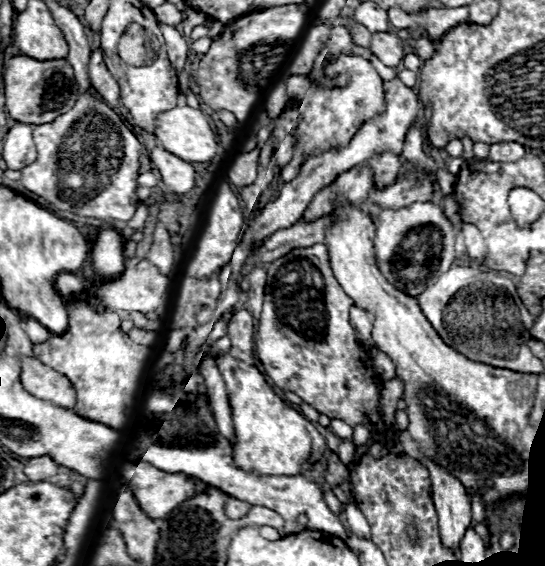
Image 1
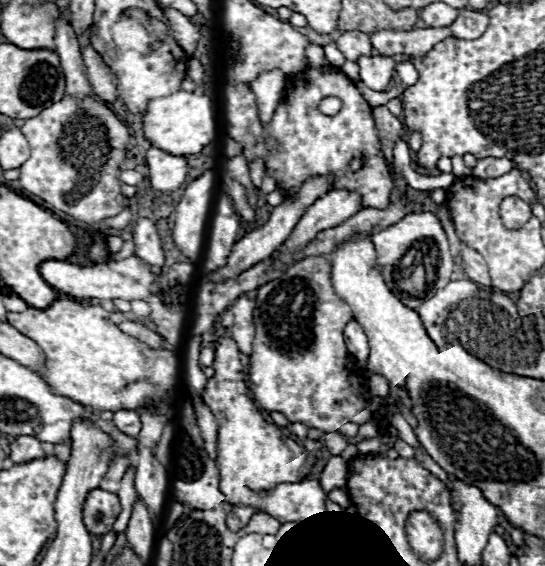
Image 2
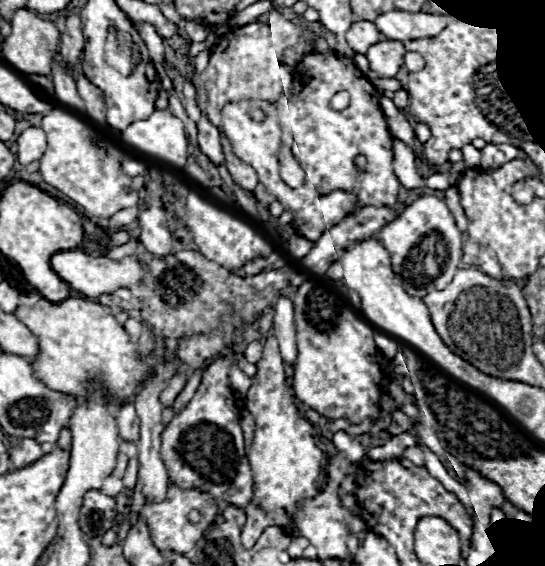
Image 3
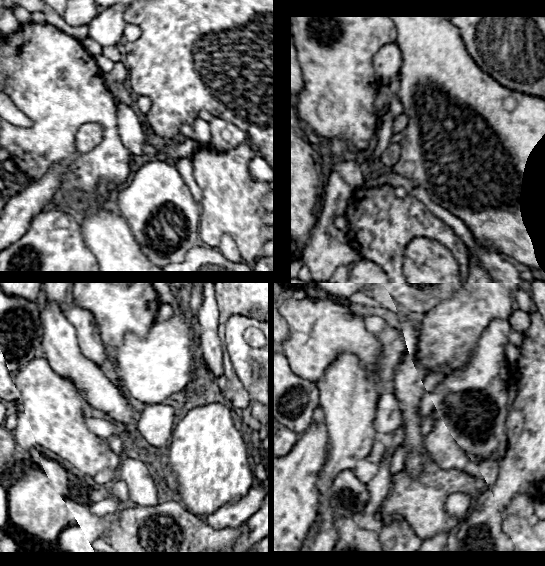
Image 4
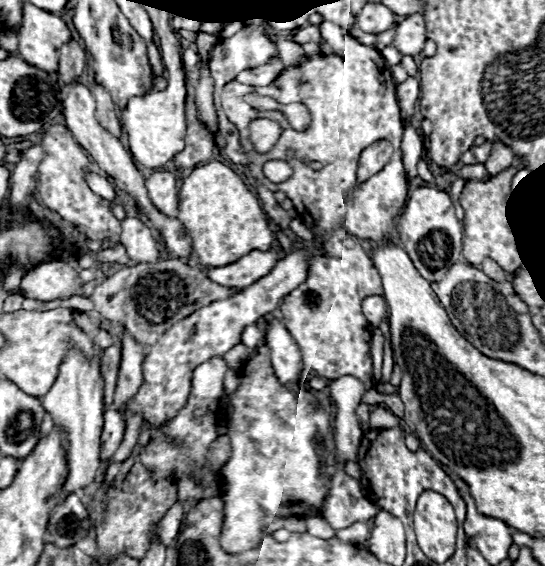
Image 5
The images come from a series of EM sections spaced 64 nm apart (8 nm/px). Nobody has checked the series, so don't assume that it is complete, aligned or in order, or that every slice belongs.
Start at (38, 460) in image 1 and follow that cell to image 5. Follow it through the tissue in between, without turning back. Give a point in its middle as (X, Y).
(0, 472)

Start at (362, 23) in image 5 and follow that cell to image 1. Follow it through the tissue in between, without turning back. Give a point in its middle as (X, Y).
(376, 19)

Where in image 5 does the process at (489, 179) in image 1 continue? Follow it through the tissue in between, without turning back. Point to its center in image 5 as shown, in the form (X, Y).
(486, 221)

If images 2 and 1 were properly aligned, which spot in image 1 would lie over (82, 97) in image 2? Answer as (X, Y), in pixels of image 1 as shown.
(92, 107)

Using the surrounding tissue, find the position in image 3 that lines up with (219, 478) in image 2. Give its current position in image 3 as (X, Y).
(256, 480)

